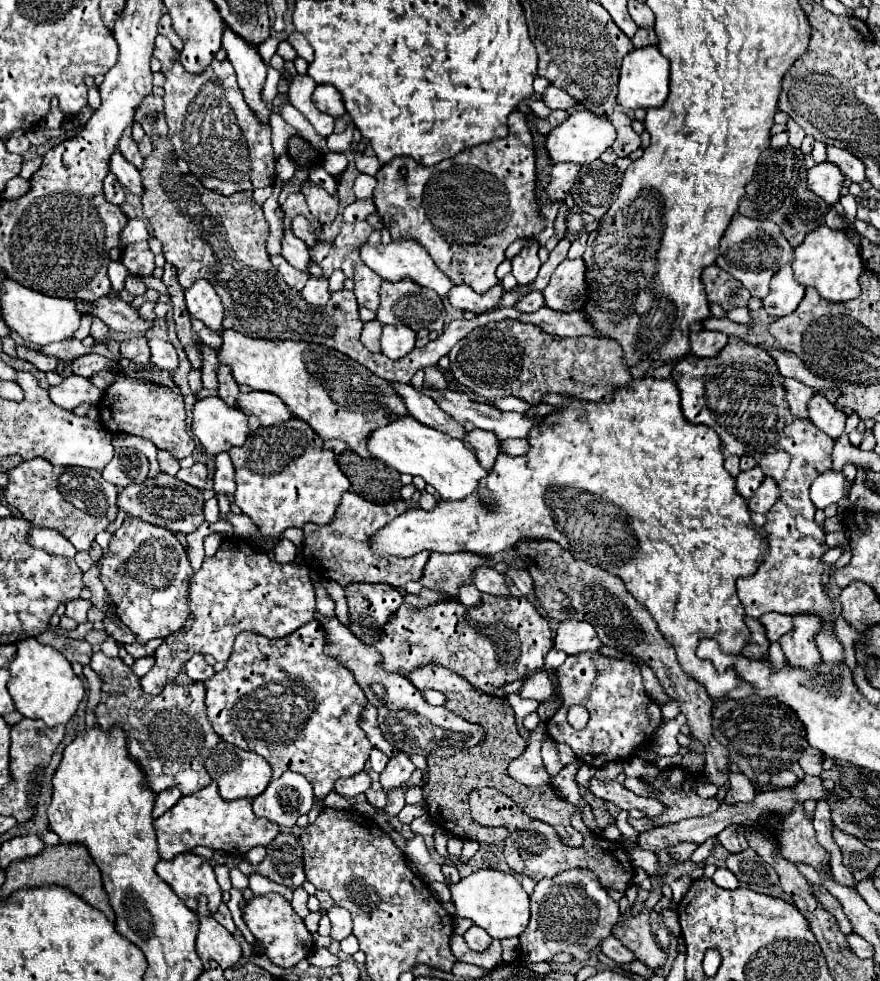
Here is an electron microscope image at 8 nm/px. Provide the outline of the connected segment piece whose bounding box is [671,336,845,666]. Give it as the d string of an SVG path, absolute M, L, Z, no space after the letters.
M737 336L729 338L729 344L723 348L723 352L717 358L695 358L695 356L685 356L673 366L671 378L675 380L679 394L681 394L681 410L683 416L693 422L693 424L707 424L711 426L721 442L723 442L723 452L725 456L737 454L753 454L757 464L761 466L765 476L771 476L777 480L781 496L777 504L767 512L767 522L765 522L765 532L769 540L769 556L765 562L757 568L757 572L751 578L739 578L737 580L737 594L739 600L745 606L745 614L751 618L759 618L767 612L781 612L781 614L815 614L821 622L821 630L815 634L815 644L827 664L845 664L845 648L839 642L835 634L835 624L831 622L831 612L833 612L833 600L827 594L823 586L823 572L831 568L831 564L825 564L821 556L829 550L825 544L825 532L817 526L815 522L815 504L809 498L809 488L813 480L831 470L831 452L835 446L835 440L819 432L811 422L801 422L791 416L789 404L785 398L785 388L781 380L785 380L775 364L775 360L759 346L749 344Z

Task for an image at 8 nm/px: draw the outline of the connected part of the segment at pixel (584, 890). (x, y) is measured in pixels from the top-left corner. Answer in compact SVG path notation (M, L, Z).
M571 868L553 878L539 880L531 894L531 920L521 940L521 962L535 964L567 952L573 960L587 962L591 952L603 942L619 918L617 902L601 886L599 878L587 868Z

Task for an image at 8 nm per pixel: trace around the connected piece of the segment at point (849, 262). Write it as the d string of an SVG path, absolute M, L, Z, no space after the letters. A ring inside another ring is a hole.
M819 226L803 240L803 244L795 248L795 262L793 262L795 280L803 286L813 286L821 294L821 298L829 302L845 302L859 296L861 270L863 260L859 256L859 248L845 236L843 230L831 232L831 228L827 226Z

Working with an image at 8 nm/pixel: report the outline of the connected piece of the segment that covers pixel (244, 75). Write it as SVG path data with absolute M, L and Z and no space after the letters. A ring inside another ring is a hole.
M225 26L225 32L223 32L223 48L229 56L229 62L235 68L237 82L245 94L247 104L251 106L251 110L257 112L257 116L263 122L267 122L269 110L261 102L261 88L263 88L265 76L267 76L267 62L261 58L259 50L253 44L243 40L229 26Z

